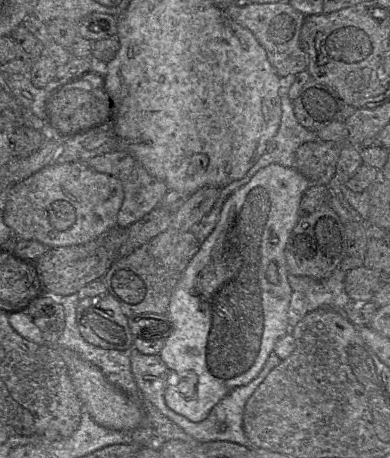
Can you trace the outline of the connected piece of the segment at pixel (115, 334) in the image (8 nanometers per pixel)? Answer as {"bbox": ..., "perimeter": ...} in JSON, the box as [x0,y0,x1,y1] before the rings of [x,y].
{"bbox":[76,294,133,351],"perimeter":[[[109,294],[98,299],[80,299],[76,322],[83,339],[96,347],[119,351],[133,349],[128,317]]]}

